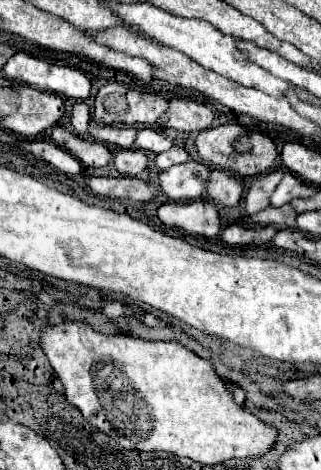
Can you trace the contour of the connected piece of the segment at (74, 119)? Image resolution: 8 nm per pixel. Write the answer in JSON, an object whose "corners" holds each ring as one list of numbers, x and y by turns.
{"corners":[[75,102,73,112,71,112,71,126,73,126,73,130,75,130,79,136,83,136,83,134,87,132,89,120,91,120,91,116,89,116,89,106,87,106,85,102]]}

